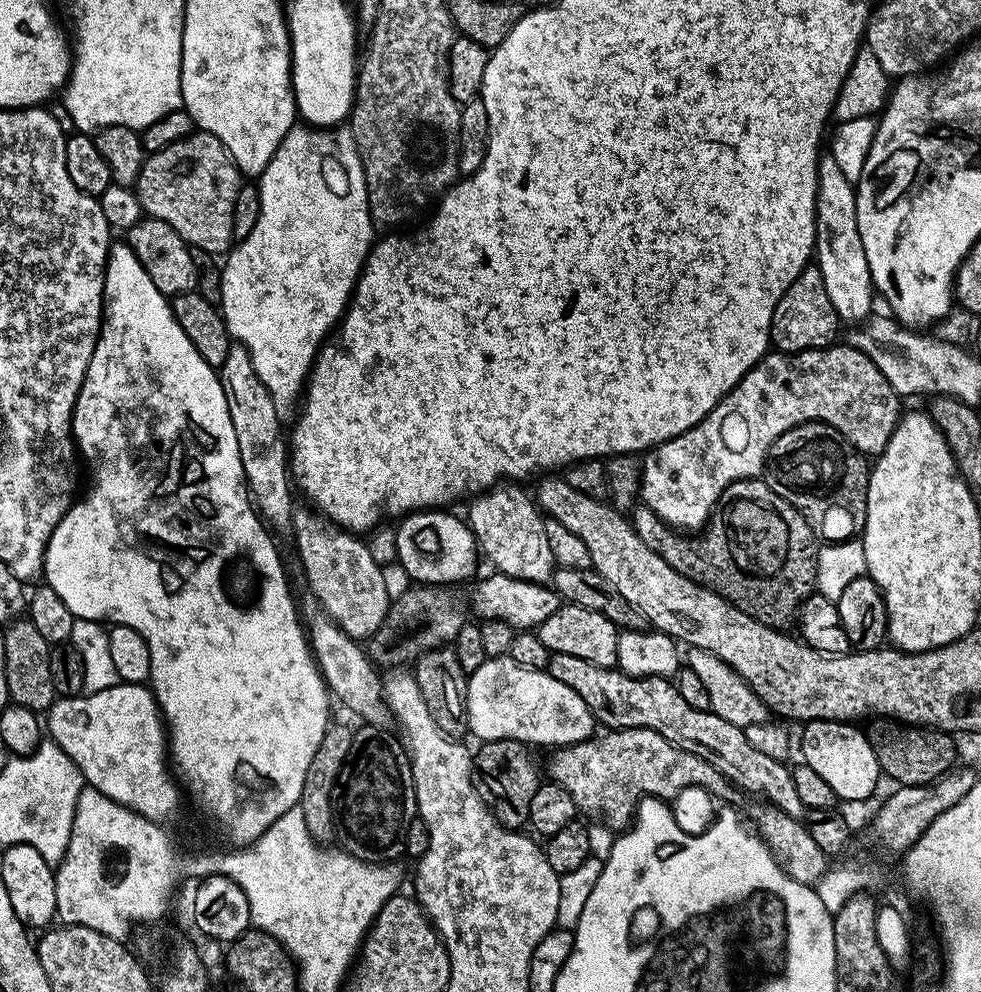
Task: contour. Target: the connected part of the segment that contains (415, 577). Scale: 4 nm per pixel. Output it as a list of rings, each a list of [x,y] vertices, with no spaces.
[[[421,510],[405,515],[396,528],[396,559],[409,581],[433,586],[452,586],[455,580],[464,580],[476,568],[478,547],[475,537],[463,519],[451,516],[448,510]]]

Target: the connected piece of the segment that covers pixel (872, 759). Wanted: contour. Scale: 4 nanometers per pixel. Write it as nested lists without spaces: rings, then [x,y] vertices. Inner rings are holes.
[[[809,720],[803,725],[804,737],[799,737],[798,752],[801,752],[803,763],[815,770],[834,790],[834,794],[841,800],[864,800],[876,792],[876,783],[882,780],[882,773],[878,766],[878,758],[874,754],[874,746],[863,731],[859,732],[857,725],[842,720]]]

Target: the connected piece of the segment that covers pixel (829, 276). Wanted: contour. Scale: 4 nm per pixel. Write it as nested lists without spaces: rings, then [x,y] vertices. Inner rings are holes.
[[[831,154],[821,155],[816,162],[818,170],[818,190],[816,191],[816,250],[814,253],[815,267],[820,269],[822,282],[826,282],[826,294],[830,298],[830,306],[834,306],[837,316],[848,326],[856,326],[867,321],[873,315],[872,275],[866,262],[866,250],[862,250],[862,234],[858,234],[858,210],[856,209],[856,189],[853,181],[842,174],[838,162],[834,162]]]

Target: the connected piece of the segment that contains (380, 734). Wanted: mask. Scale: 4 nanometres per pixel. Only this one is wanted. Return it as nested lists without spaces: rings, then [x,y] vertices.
[[[365,723],[364,728],[356,728],[350,742],[350,754],[342,762],[338,778],[332,791],[332,826],[335,839],[340,839],[339,847],[349,856],[365,860],[367,864],[396,862],[404,856],[406,826],[417,816],[416,791],[412,785],[412,770],[402,744],[395,735],[387,732],[387,727]]]

